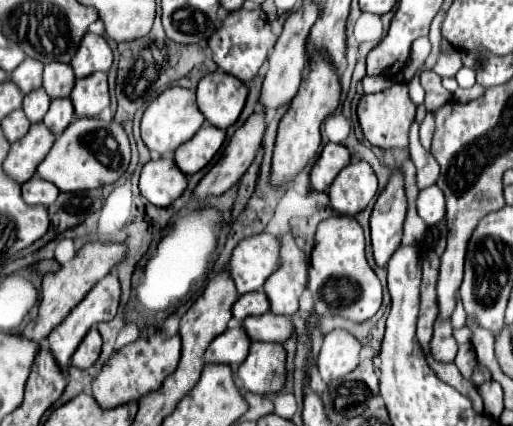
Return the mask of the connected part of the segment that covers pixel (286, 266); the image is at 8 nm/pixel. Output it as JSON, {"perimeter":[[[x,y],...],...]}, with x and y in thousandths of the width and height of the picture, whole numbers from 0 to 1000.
{"perimeter":[[[575,547],[544,552],[544,627],[517,664],[517,688],[536,739],[567,744],[583,725],[583,697],[595,683],[602,646],[602,608],[587,594]]]}

